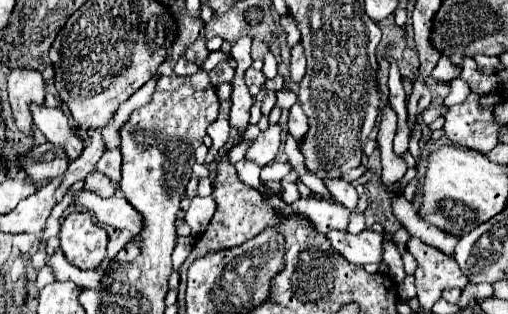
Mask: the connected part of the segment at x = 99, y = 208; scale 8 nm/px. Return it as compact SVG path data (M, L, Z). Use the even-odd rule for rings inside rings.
M80 190L74 198L74 204L92 210L102 224L128 230L132 234L138 234L138 230L142 230L142 218L138 216L138 212L134 212L134 208L130 208L130 202L126 202L122 194L100 198L94 192Z

